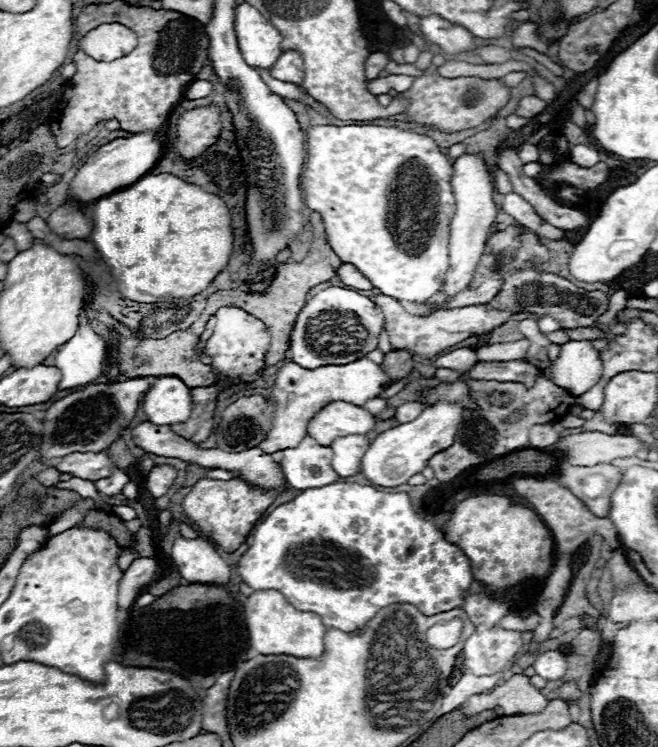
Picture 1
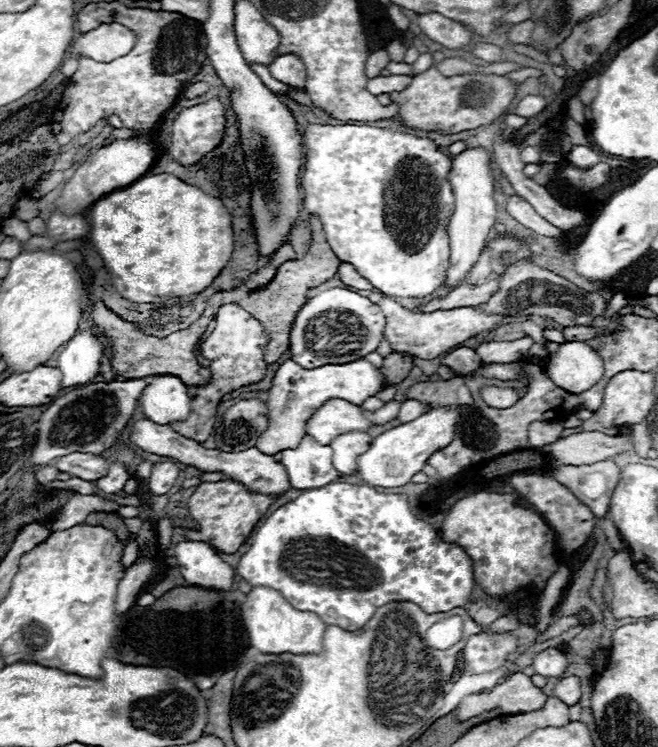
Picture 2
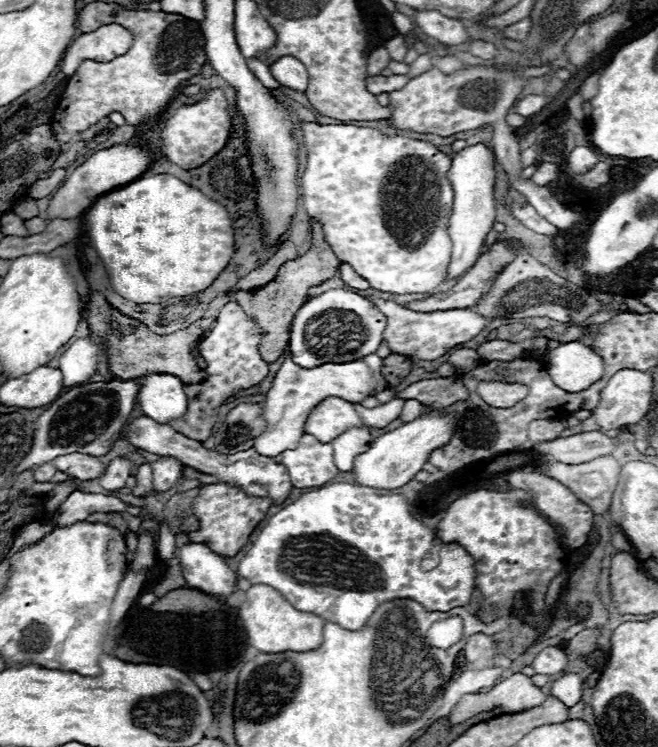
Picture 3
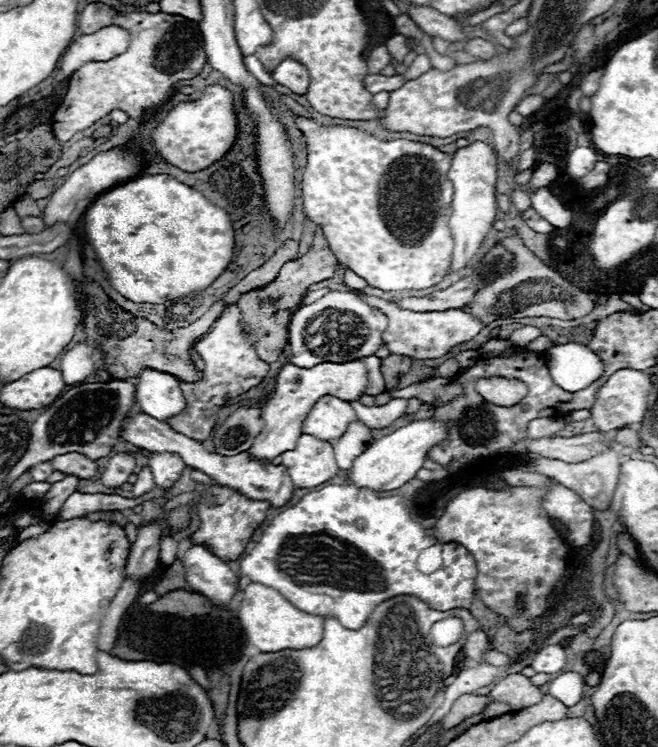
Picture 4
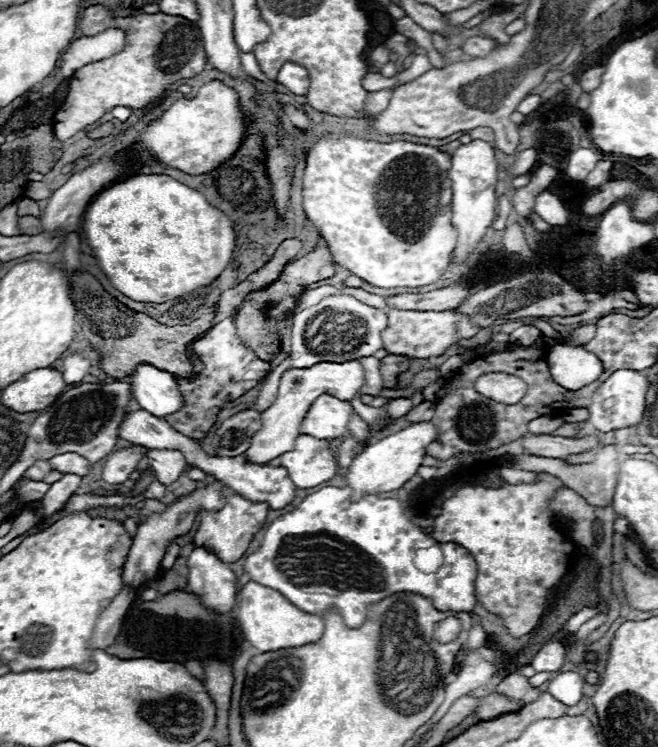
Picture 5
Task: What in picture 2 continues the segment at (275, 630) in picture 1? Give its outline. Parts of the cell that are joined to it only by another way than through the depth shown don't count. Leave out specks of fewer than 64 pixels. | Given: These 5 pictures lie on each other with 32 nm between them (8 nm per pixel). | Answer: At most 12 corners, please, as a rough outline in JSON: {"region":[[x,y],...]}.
{"region":[[272,588],[240,606],[260,654],[320,652],[324,622]]}

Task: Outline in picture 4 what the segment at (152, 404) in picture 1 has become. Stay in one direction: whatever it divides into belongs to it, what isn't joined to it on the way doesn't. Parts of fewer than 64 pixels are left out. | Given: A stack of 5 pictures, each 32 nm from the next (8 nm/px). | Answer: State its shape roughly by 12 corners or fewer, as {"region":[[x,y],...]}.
{"region":[[144,368],[136,402],[156,420],[184,410],[178,378]]}

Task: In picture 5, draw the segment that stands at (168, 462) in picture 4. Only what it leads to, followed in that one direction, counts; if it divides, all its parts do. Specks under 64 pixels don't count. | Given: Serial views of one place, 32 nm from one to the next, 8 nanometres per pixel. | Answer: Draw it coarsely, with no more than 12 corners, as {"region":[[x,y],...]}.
{"region":[[150,450],[150,466],[172,484],[188,462],[180,450]]}

